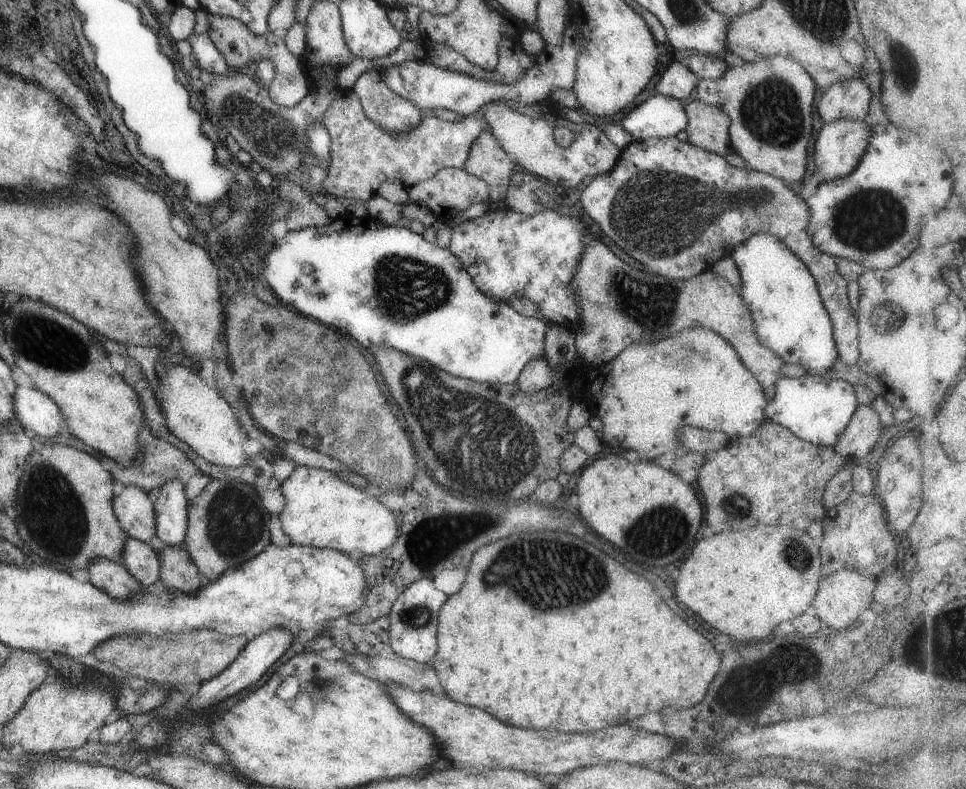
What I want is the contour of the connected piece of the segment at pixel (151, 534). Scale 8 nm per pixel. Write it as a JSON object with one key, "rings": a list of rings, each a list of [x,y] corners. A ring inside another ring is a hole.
{"rings":[[[127,485],[118,496],[112,497],[112,509],[126,537],[155,542],[155,515],[149,498],[140,488]]]}

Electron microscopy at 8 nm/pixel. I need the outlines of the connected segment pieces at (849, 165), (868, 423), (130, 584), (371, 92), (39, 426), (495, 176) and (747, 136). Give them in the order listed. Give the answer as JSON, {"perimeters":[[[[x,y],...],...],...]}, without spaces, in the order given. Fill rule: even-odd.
{"perimeters":[[[[837,119],[823,124],[814,142],[813,162],[817,168],[815,174],[823,180],[823,183],[837,176],[847,176],[863,156],[869,137],[870,127],[857,119]]],[[[859,405],[831,447],[845,462],[855,463],[873,448],[882,424],[873,407]]],[[[99,557],[90,561],[85,568],[89,574],[89,582],[111,598],[123,601],[139,593],[142,584],[128,573],[121,564]]],[[[377,70],[361,74],[351,92],[358,98],[365,116],[393,135],[404,135],[422,119],[416,106],[387,88]]],[[[16,386],[14,390],[15,420],[43,438],[51,438],[65,430],[59,407],[37,388]]],[[[485,128],[471,142],[462,169],[487,184],[489,202],[499,202],[506,197],[513,165],[513,158],[500,147],[494,136]]],[[[773,55],[727,67],[716,79],[700,79],[695,96],[708,105],[719,107],[730,118],[729,142],[747,169],[791,184],[801,180],[805,170],[813,90],[813,79],[798,62]]]]}

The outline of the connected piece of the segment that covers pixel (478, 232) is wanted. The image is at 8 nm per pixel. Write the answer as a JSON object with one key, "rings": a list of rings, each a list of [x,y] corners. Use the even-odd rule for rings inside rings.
{"rings":[[[507,207],[487,209],[484,216],[462,221],[451,228],[449,244],[445,247],[460,260],[479,292],[501,301],[506,301],[507,298],[529,299],[537,305],[539,320],[566,326],[575,332],[580,325],[580,319],[570,278],[574,277],[579,257],[584,254],[582,248],[585,240],[591,238],[578,216],[575,218],[556,214],[551,209],[531,216],[525,216]]]}

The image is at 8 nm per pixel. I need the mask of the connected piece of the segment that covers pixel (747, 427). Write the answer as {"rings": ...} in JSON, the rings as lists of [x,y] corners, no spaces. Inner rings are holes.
{"rings":[[[690,326],[654,343],[633,343],[626,346],[615,358],[612,358],[611,378],[609,379],[611,386],[607,386],[607,394],[603,394],[603,398],[599,398],[597,412],[595,411],[592,414],[597,414],[601,421],[602,442],[606,443],[613,451],[619,452],[631,449],[637,451],[646,460],[653,460],[657,455],[667,451],[679,450],[678,452],[680,452],[681,446],[678,444],[676,432],[682,426],[722,432],[729,438],[734,439],[753,434],[753,431],[757,430],[764,423],[764,416],[762,414],[768,400],[765,398],[761,385],[747,368],[741,364],[741,360],[737,358],[737,353],[733,352],[733,348],[729,346],[729,343],[716,332],[704,329],[703,327]]]}

